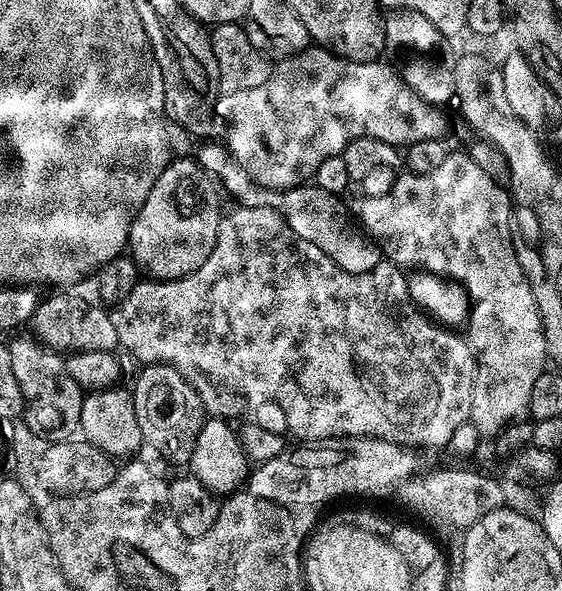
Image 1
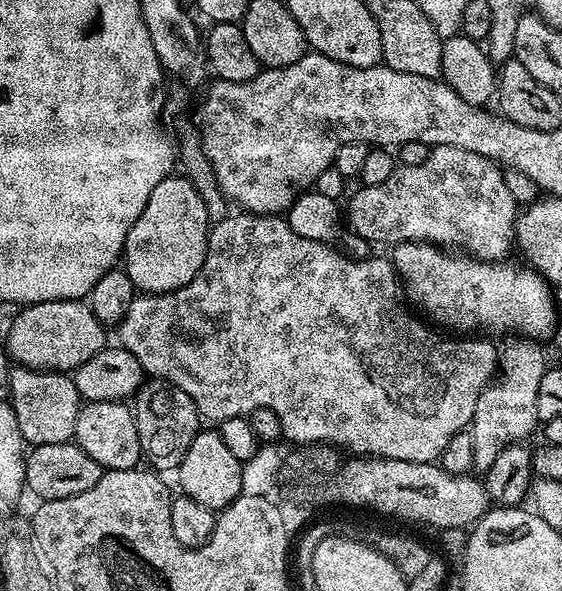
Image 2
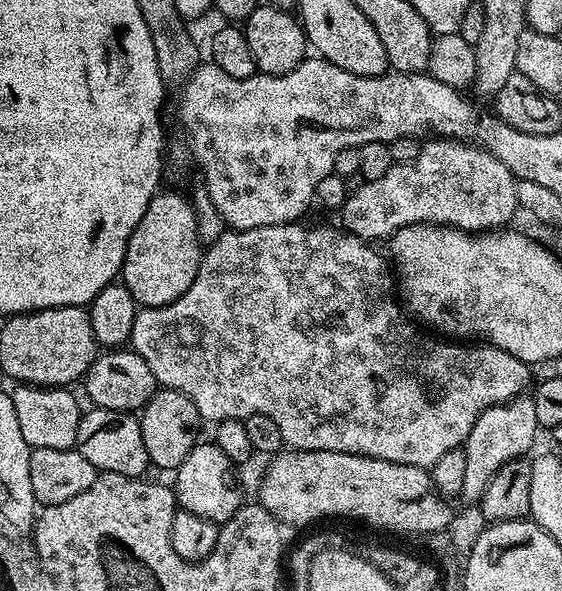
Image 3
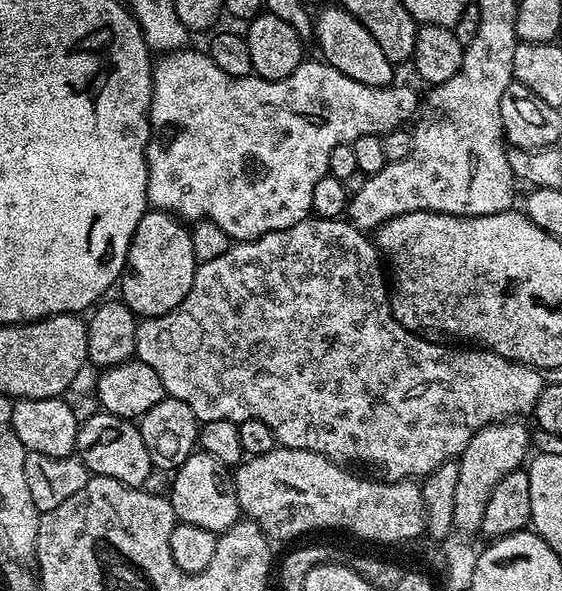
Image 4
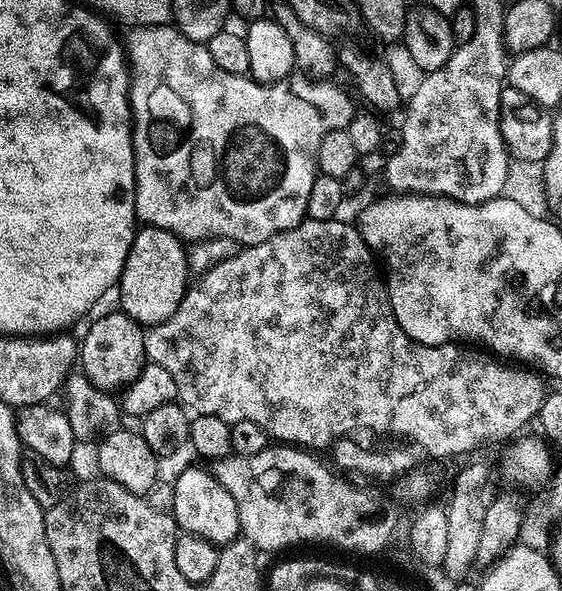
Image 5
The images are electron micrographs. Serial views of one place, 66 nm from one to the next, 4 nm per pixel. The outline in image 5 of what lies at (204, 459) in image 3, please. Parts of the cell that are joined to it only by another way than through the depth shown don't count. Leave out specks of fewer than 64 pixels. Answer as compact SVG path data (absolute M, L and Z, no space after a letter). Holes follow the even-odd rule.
M207 467L184 468L176 476L172 484L172 505L170 505L172 517L176 520L177 529L181 533L189 532L198 538L206 538L206 542L223 546L237 539L241 535L240 519L238 518L238 506L230 495L230 490L218 482L218 478Z

